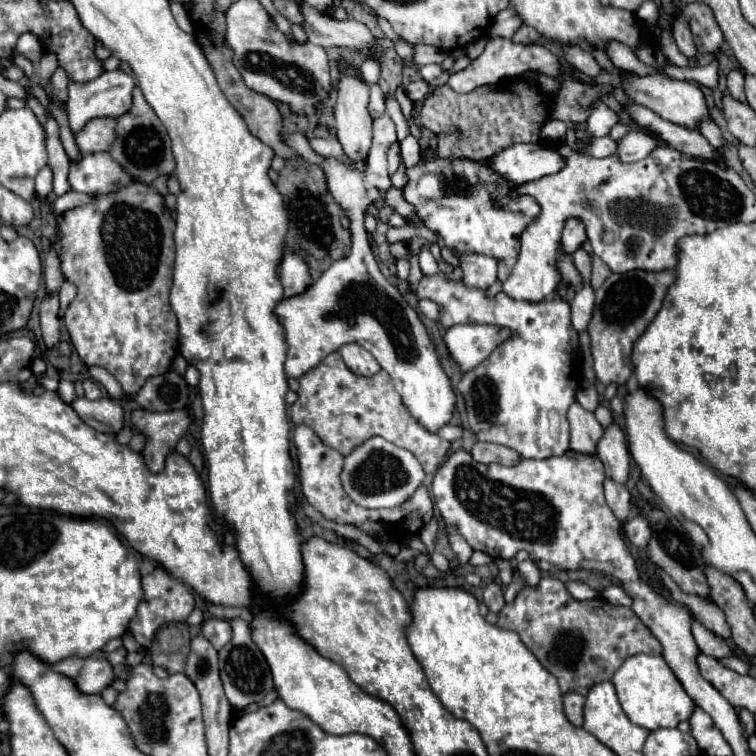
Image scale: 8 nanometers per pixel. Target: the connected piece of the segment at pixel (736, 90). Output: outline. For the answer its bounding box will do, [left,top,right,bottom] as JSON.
[728,69,746,103]

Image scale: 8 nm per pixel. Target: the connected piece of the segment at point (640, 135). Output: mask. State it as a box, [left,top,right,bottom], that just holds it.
[616,129,656,163]

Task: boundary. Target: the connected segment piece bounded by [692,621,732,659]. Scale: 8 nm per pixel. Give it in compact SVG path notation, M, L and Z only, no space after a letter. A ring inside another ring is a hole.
M694 621L692 623L692 633L694 633L694 639L696 639L696 645L702 653L706 655L712 655L716 659L724 659L724 657L730 657L732 651L730 647L726 645L726 641L722 637L718 637L716 633L712 633L710 629L706 629L702 623Z

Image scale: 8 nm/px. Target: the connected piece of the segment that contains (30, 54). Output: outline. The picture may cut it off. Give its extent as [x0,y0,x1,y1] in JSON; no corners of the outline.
[15,33,44,62]

